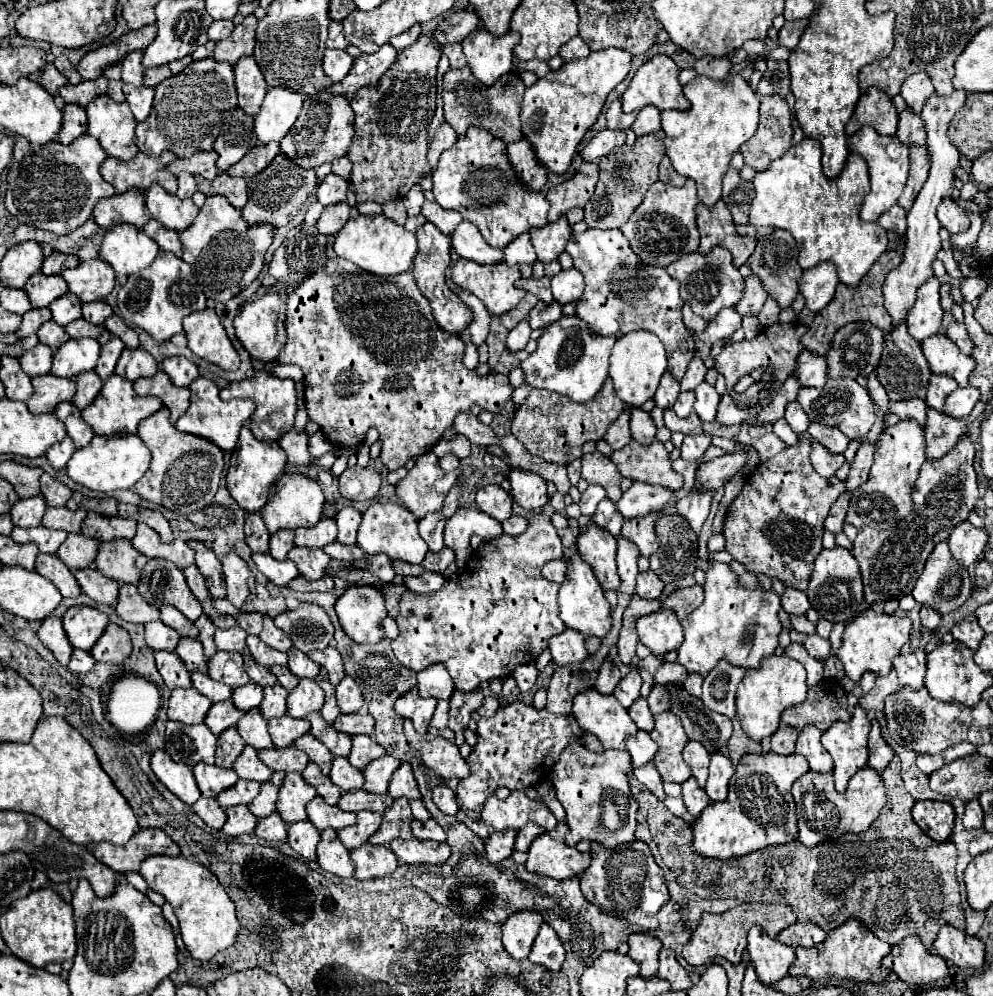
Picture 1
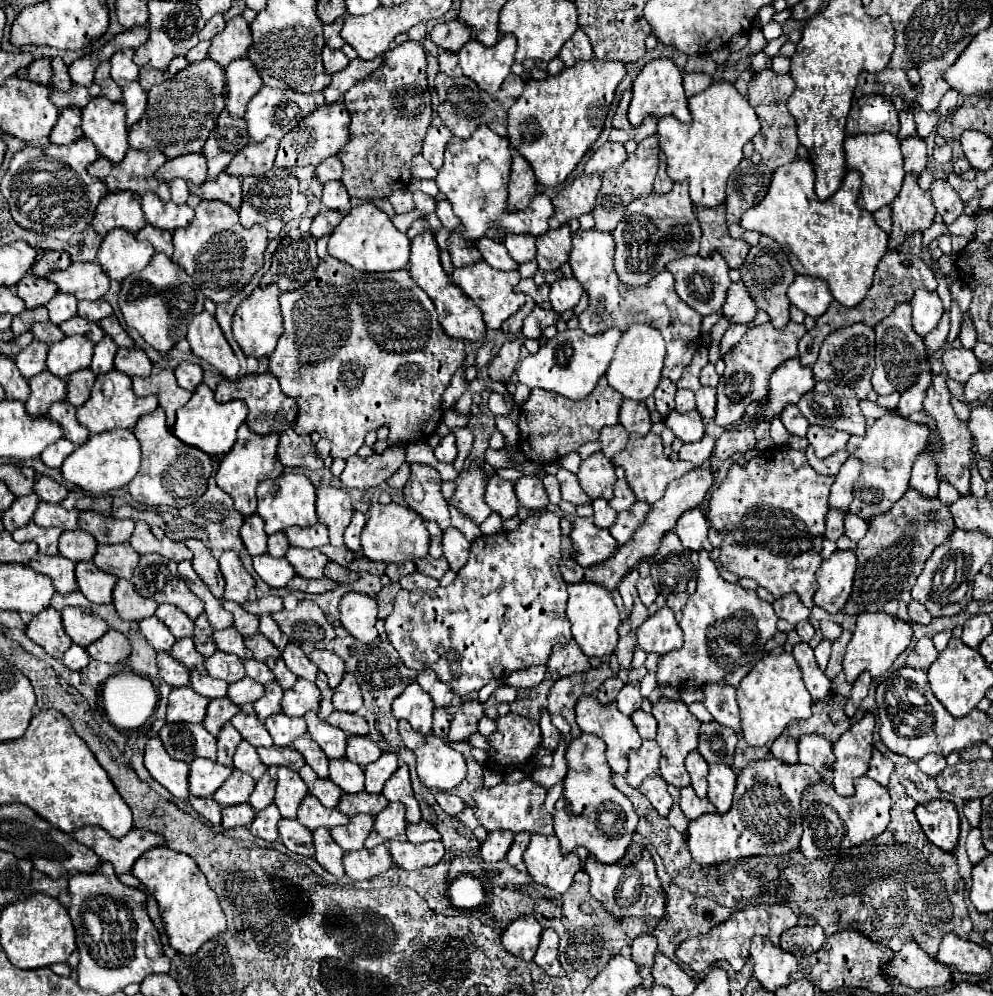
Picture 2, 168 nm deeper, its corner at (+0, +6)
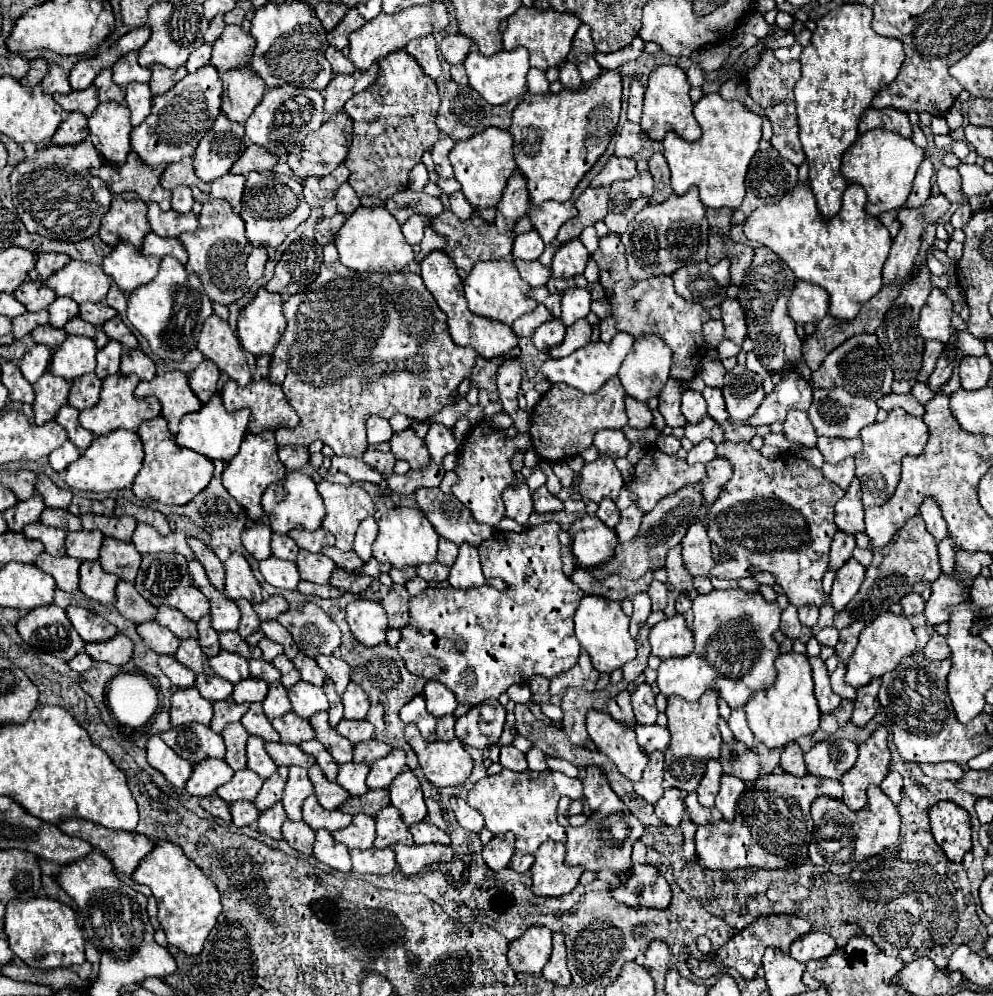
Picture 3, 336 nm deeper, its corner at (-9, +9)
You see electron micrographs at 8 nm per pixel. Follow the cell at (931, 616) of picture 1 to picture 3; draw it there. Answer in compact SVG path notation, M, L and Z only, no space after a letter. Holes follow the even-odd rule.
M910 592L910 594L906 594L906 598L902 598L900 604L902 604L906 616L922 614L924 608L926 608L926 602L924 602L924 598L922 598L918 592Z

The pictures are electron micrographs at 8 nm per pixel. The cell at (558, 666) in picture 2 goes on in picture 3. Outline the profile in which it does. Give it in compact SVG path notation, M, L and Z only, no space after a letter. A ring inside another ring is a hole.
M582 652L576 666L572 666L570 670L552 678L550 694L554 696L554 694L558 694L570 686L584 688L584 690L592 692L596 686L596 680L598 680L598 672L594 672L594 666L590 666L590 656L586 652Z

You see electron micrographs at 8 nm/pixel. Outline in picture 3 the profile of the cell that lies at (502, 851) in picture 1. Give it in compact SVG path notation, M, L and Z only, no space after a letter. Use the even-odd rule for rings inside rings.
M500 834L494 836L486 846L484 846L484 862L492 870L502 870L510 864L510 858L514 854L514 834Z

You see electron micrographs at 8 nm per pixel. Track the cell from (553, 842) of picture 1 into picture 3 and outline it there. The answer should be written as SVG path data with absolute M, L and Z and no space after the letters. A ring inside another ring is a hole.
M544 842L536 850L532 864L532 890L538 896L562 896L576 888L582 866L564 864L566 846L562 842Z

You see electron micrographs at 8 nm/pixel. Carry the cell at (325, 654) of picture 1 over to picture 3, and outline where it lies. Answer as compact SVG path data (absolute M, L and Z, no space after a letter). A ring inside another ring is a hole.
M330 654L330 656L318 656L316 662L328 674L328 678L332 678L332 682L336 684L336 692L340 696L346 690L348 682L350 682L350 666L342 658L338 658L334 654Z

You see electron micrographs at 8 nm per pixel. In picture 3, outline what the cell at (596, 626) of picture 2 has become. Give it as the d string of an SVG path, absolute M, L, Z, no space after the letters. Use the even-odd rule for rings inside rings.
M586 594L580 600L574 620L576 620L576 638L580 640L582 648L590 654L594 668L598 672L610 674L612 670L622 668L626 662L636 658L636 642L628 630L630 618L622 612L622 608L608 608L608 606L610 606L610 602L606 598Z

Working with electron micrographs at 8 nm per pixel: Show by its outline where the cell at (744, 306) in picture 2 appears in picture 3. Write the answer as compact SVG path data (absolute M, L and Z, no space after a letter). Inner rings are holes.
M726 298L720 308L722 308L722 322L726 326L726 338L742 346L742 340L746 336L746 314L740 302L736 298Z

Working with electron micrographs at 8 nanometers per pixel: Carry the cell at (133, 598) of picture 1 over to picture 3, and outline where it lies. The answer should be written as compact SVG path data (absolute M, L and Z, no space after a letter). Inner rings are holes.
M118 582L116 586L116 604L118 612L126 618L126 620L132 620L134 624L142 624L142 622L148 622L148 620L154 620L156 618L156 612L158 608L156 606L150 606L150 602L146 602L138 590L134 588L132 582Z

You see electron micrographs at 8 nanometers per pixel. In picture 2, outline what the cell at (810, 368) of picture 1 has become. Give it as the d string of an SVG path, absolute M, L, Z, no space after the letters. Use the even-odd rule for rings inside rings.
M797 359L781 363L769 379L767 405L763 407L761 417L757 421L761 423L761 421L771 421L775 417L779 417L787 405L799 403L799 399L813 385L815 385L815 381L813 381L811 369L801 367L801 363Z

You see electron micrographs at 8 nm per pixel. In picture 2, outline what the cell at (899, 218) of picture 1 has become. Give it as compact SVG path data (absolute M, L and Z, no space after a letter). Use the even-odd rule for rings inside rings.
M881 207L881 209L877 209L877 211L873 213L873 217L875 217L877 225L879 225L885 233L889 233L889 229L891 229L891 209L889 209L889 207Z

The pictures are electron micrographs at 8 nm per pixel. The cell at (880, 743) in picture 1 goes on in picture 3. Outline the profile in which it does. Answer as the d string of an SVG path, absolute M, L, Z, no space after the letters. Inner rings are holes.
M890 770L890 772L886 774L886 778L882 780L880 788L894 800L894 804L898 804L898 800L900 800L900 790L902 790L902 776L900 776L898 772Z

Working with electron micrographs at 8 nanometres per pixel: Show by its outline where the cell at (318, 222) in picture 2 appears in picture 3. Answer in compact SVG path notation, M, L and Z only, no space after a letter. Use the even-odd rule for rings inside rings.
M334 214L332 218L322 218L316 224L316 242L320 242L320 246L332 242L336 238L336 232L342 228L342 224L346 222L344 214Z

